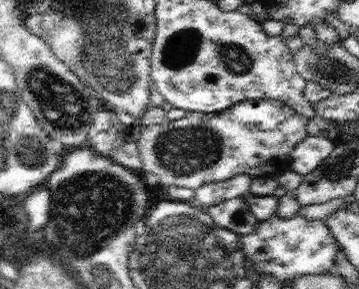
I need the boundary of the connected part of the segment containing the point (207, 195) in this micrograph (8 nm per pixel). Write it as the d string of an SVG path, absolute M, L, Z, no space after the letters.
M240 173L236 177L230 177L228 181L214 181L214 183L202 185L202 189L194 193L194 199L198 201L198 205L210 207L234 197L244 197L250 193L250 181L252 181L252 175L248 173Z

